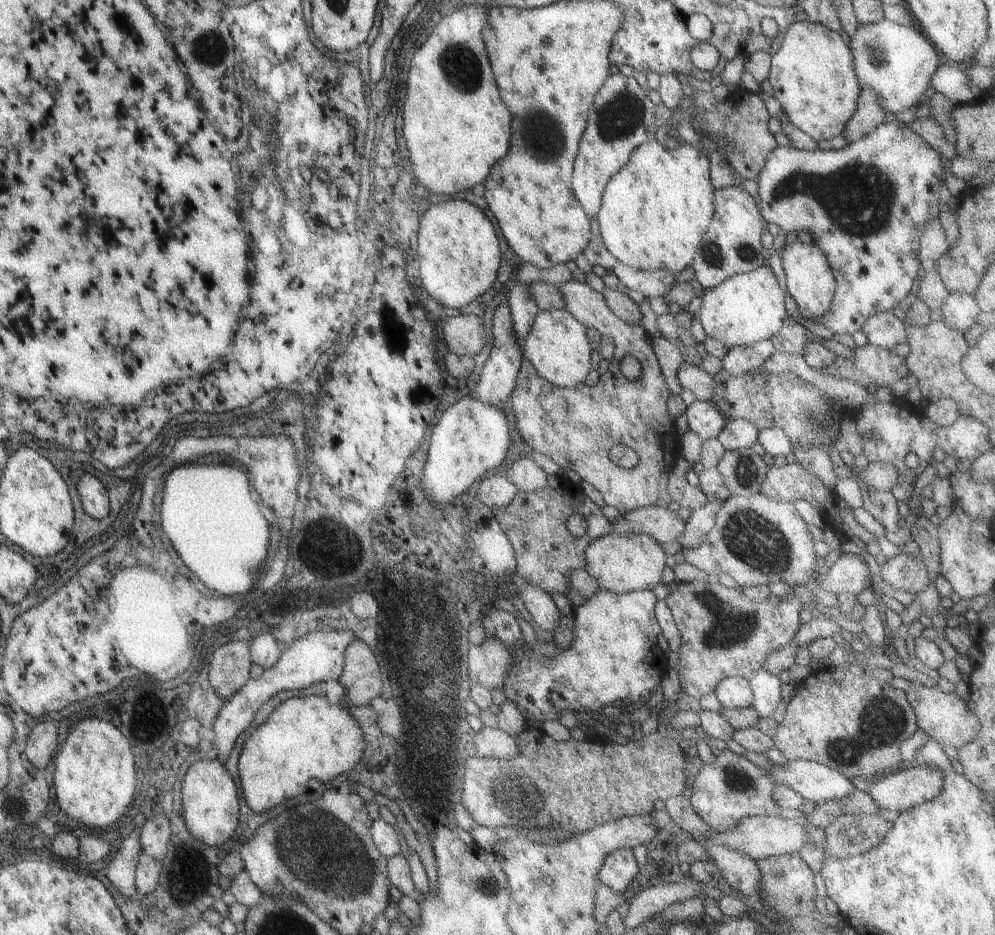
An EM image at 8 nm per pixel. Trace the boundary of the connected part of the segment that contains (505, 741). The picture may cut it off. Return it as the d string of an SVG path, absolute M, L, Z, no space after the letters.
M482 727L474 733L474 750L477 757L494 757L511 759L520 754L521 748L515 738L508 736L497 728Z

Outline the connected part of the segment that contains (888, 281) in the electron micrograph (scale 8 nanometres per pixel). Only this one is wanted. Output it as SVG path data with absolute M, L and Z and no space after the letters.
M890 118L889 121L882 123L878 128L875 128L870 134L863 136L860 140L853 143L847 143L841 150L796 150L791 146L778 146L769 150L769 153L765 156L761 169L757 174L757 200L759 200L759 215L762 220L768 224L775 224L777 229L781 229L784 233L790 231L796 232L807 231L813 239L813 243L817 246L818 250L823 252L827 265L833 274L836 288L834 294L827 308L826 313L821 314L818 319L807 319L813 324L819 324L819 326L825 327L832 335L847 334L853 335L861 329L861 326L870 318L873 314L881 313L884 311L893 311L899 305L899 302L907 296L911 291L911 285L915 280L917 269L920 266L918 260L918 241L920 238L923 224L929 219L934 219L938 216L938 199L939 193L939 181L944 180L943 163L944 160L940 154L933 150L928 144L926 144L919 135L912 132L908 128L899 128L901 123L897 122L894 118Z

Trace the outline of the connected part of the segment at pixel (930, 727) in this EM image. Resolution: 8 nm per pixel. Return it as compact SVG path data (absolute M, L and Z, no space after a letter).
M909 680L903 692L914 713L916 729L932 739L941 749L951 746L957 750L959 746L974 740L979 724L975 716L967 709L965 701L960 700L953 693L945 694L938 687L923 686L920 681Z

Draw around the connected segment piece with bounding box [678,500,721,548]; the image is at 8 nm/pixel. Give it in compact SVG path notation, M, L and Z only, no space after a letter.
M713 500L690 512L684 521L684 530L678 538L681 548L693 547L702 542L705 534L713 527L715 514L720 507L721 503Z

